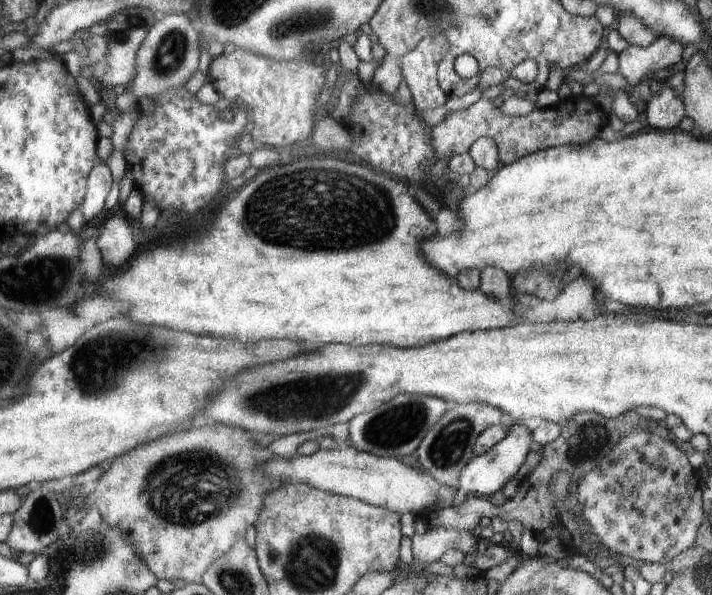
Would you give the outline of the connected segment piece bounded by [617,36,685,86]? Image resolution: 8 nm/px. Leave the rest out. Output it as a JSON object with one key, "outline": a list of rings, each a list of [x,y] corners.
{"outline":[[[660,36],[648,48],[629,45],[618,55],[618,70],[630,86],[640,83],[644,76],[657,73],[661,68],[678,64],[682,60],[684,46],[678,40]]]}

